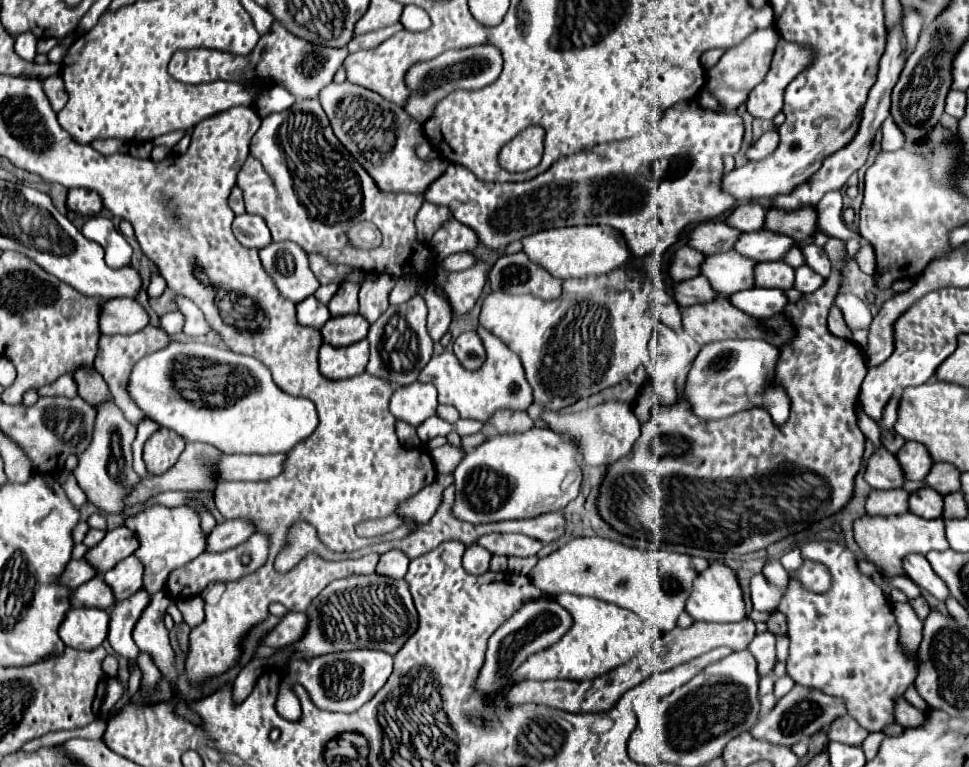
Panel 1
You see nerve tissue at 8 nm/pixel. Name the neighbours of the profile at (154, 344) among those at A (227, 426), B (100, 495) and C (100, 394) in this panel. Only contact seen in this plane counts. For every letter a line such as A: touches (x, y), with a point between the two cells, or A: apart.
A: touches (129, 376)
B: touches (123, 413)
C: touches (104, 381)

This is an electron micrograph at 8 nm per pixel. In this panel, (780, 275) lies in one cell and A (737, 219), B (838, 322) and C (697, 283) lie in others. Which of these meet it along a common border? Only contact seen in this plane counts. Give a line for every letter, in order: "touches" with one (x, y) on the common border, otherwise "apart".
A: apart
B: apart
C: apart

